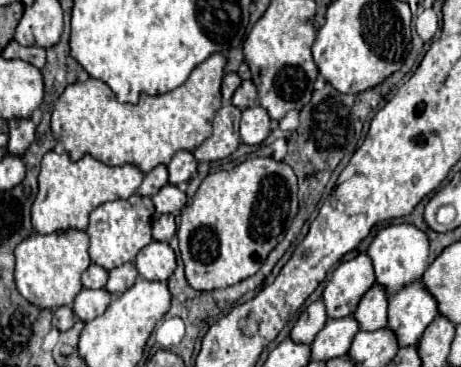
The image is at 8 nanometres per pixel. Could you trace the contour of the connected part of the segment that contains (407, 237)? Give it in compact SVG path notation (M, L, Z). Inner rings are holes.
M399 223L399 225L383 227L377 231L375 239L371 241L367 255L373 259L377 283L383 285L389 295L393 295L403 285L413 283L415 279L419 279L425 273L425 269L429 265L429 259L427 259L429 257L429 239L427 239L425 231L417 229L411 223Z

